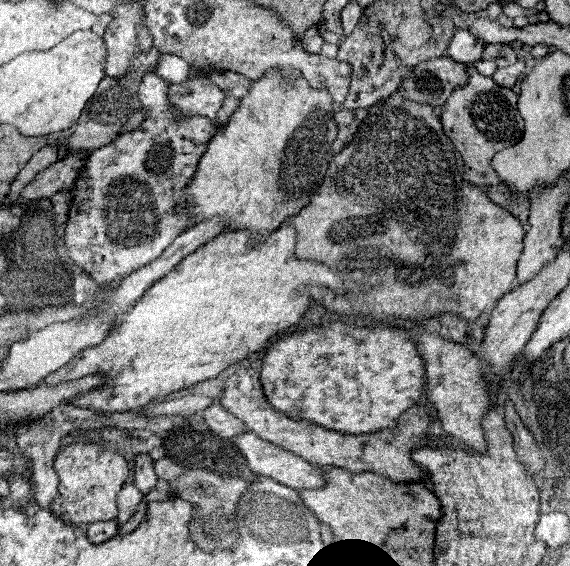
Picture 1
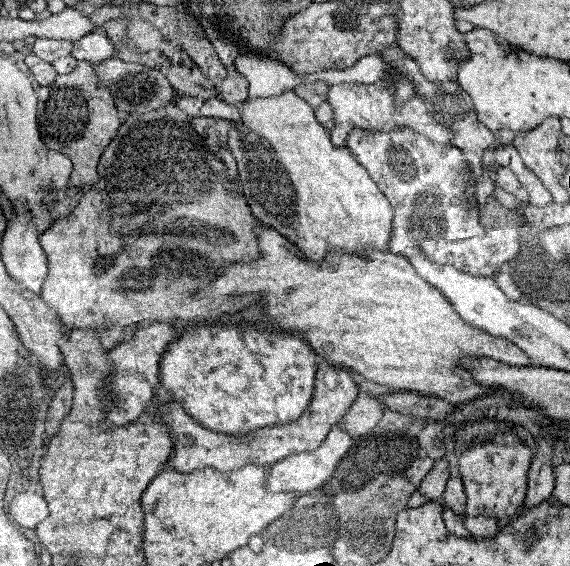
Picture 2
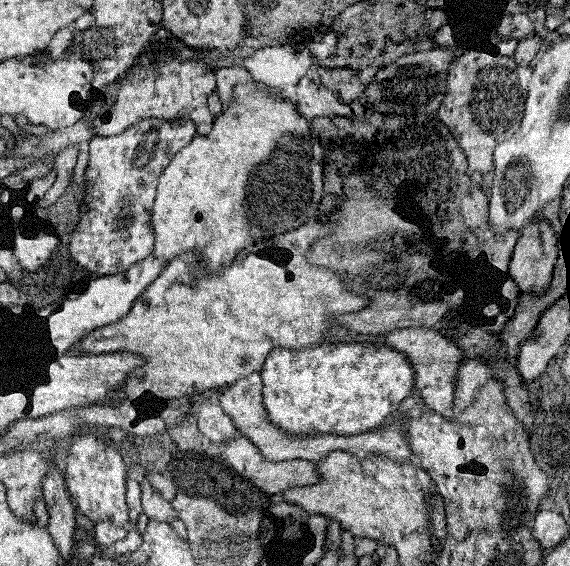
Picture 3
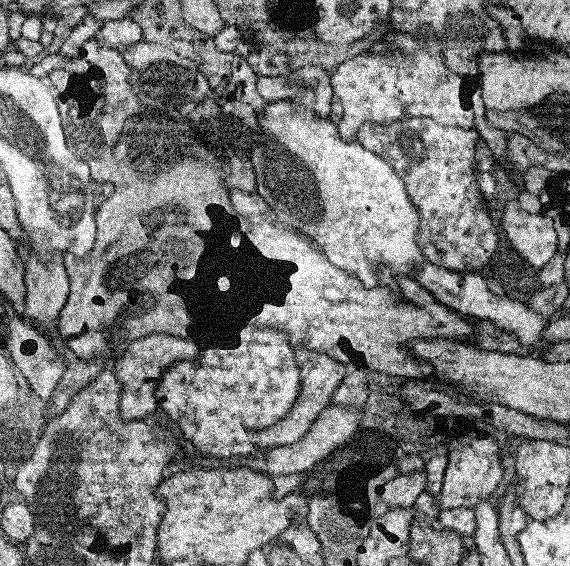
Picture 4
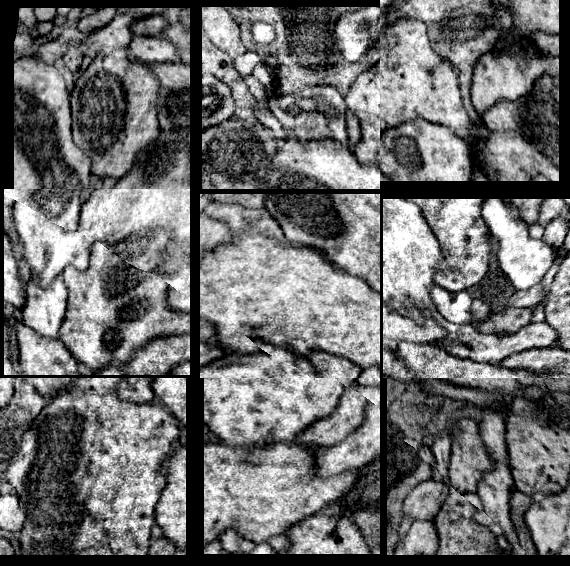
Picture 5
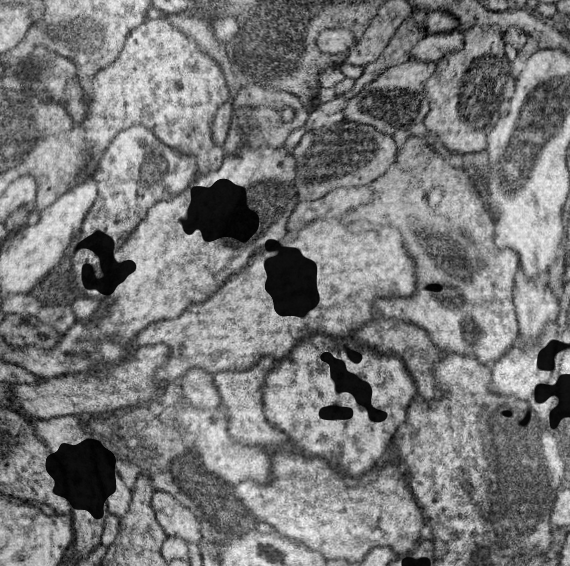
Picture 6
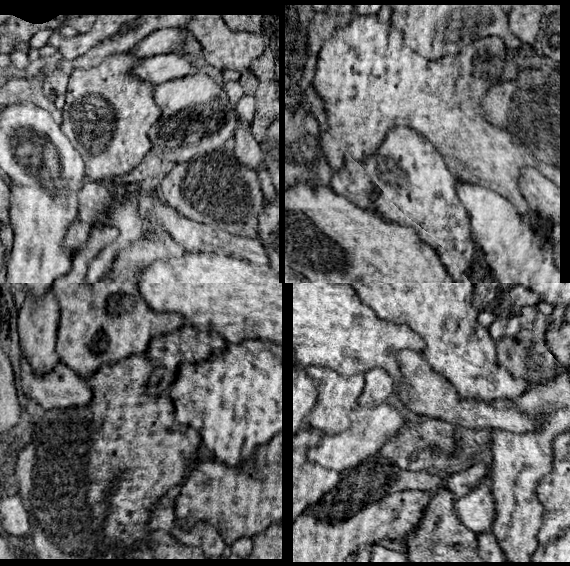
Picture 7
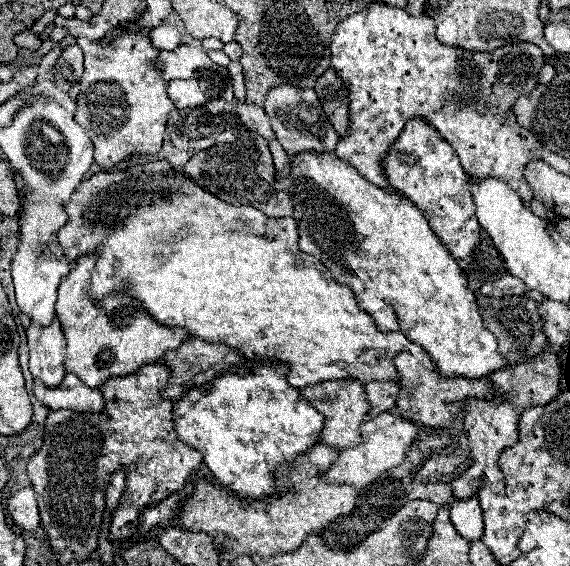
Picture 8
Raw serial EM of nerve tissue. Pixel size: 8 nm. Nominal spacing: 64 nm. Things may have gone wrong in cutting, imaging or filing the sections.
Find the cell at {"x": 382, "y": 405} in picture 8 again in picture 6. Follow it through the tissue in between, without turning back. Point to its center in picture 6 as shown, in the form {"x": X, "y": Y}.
{"x": 197, "y": 390}

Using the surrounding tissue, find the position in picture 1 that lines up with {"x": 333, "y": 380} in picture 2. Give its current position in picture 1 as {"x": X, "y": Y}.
{"x": 242, "y": 383}

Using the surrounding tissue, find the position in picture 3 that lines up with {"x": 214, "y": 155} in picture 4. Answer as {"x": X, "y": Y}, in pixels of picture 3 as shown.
{"x": 363, "y": 182}

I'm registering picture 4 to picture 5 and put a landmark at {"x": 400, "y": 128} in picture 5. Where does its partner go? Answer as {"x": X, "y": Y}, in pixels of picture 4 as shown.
{"x": 406, "y": 125}

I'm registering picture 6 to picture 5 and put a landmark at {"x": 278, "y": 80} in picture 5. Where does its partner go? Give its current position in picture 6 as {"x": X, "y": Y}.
{"x": 309, "y": 83}

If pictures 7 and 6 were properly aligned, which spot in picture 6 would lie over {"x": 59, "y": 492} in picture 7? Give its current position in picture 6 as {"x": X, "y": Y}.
{"x": 519, "y": 482}

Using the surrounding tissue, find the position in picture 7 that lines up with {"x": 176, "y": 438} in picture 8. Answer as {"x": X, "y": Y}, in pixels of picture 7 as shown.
{"x": 175, "y": 425}

